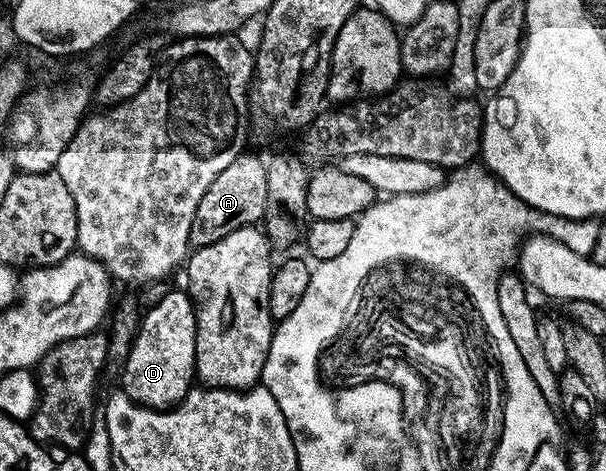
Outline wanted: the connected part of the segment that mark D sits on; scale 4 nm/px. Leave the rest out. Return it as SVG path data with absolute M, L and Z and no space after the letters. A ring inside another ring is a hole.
M179 289L161 296L145 311L139 325L139 334L135 336L135 344L122 367L121 391L133 402L156 409L170 409L183 402L196 378L195 305L186 290Z

